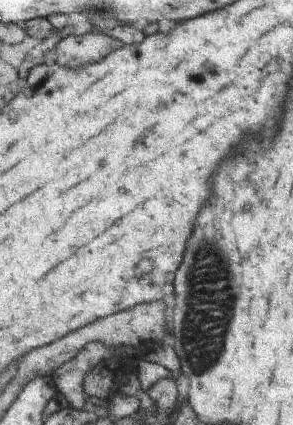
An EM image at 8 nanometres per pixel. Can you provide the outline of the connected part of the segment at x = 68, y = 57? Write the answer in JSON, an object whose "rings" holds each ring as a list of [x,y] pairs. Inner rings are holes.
{"rings":[[[91,31],[83,36],[73,36],[63,38],[55,47],[59,66],[69,66],[69,68],[85,68],[93,62],[103,60],[111,52],[123,48],[123,42],[109,36],[109,34]]]}

